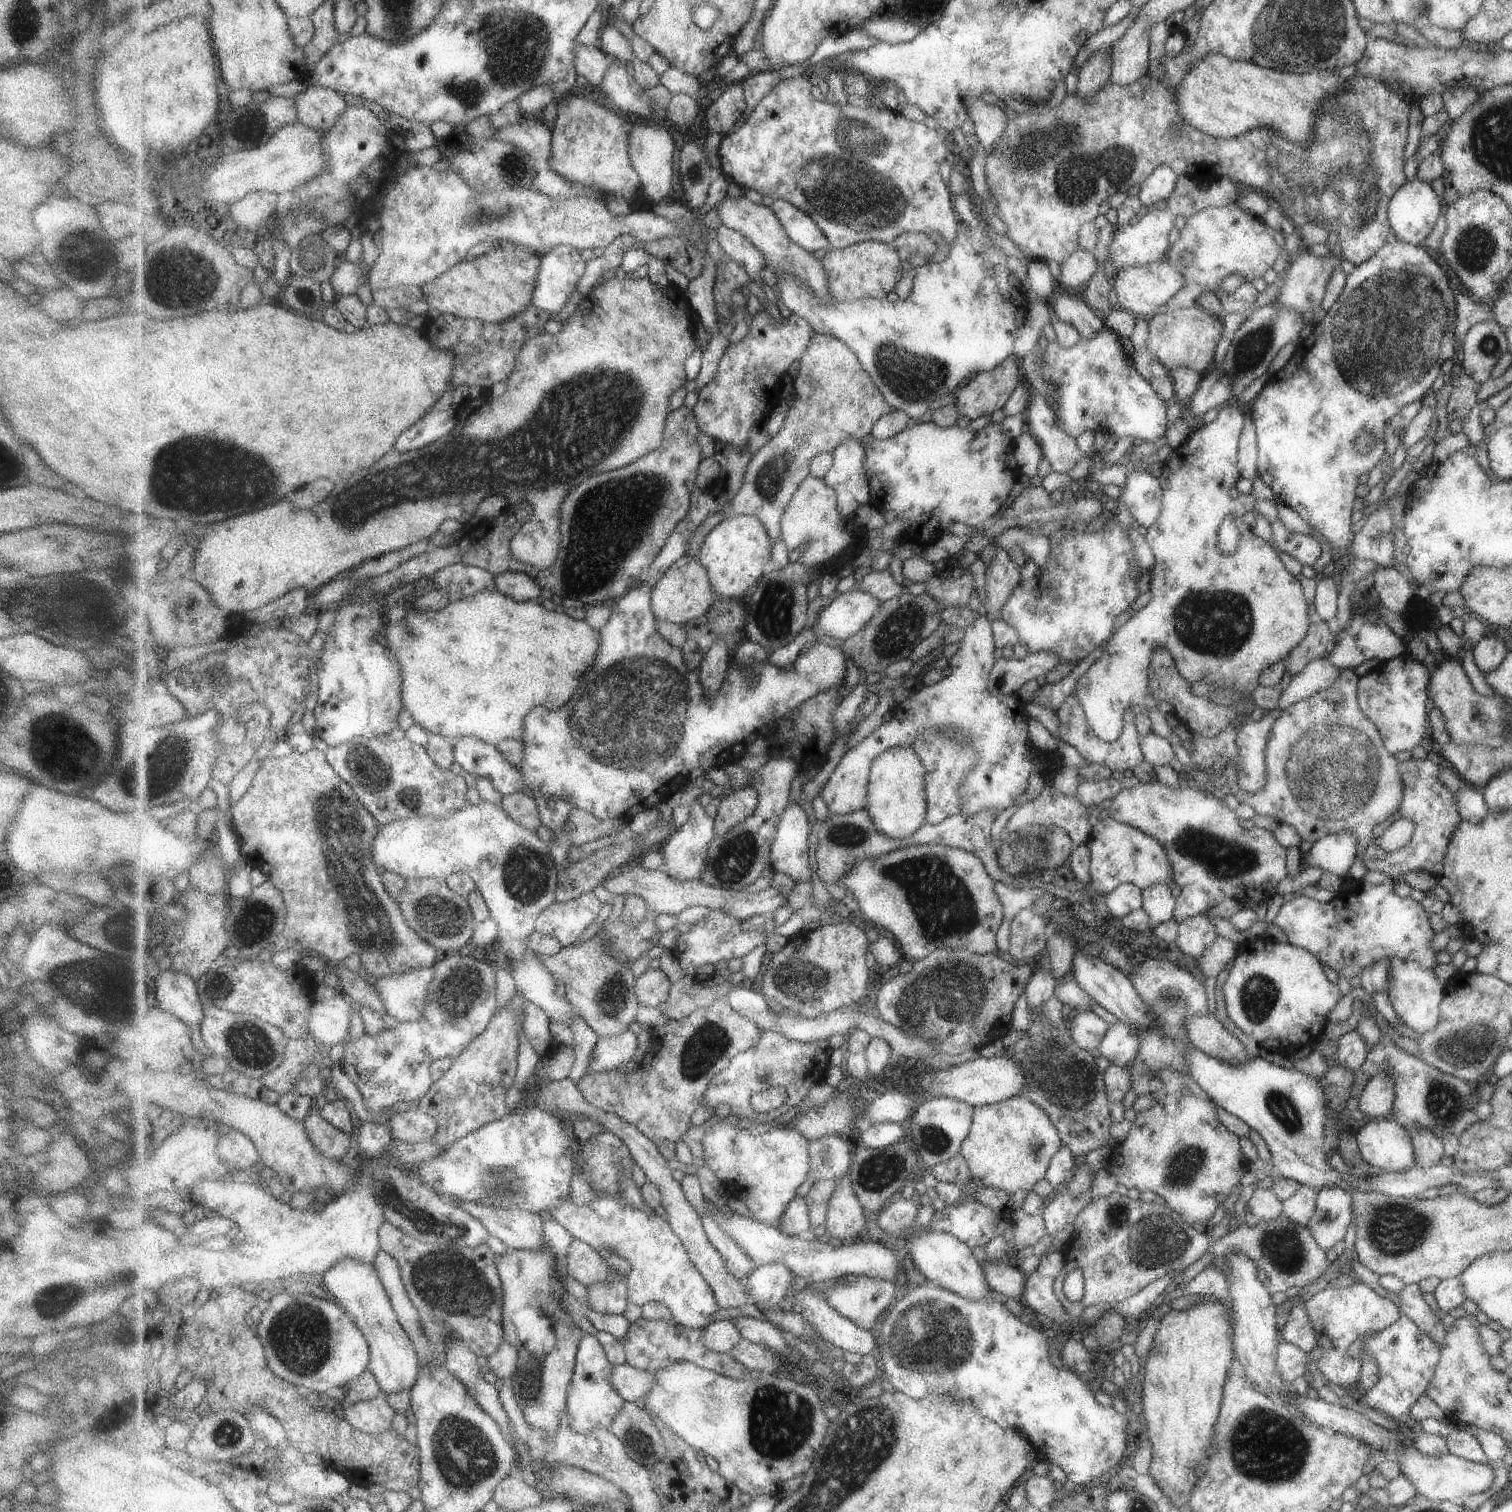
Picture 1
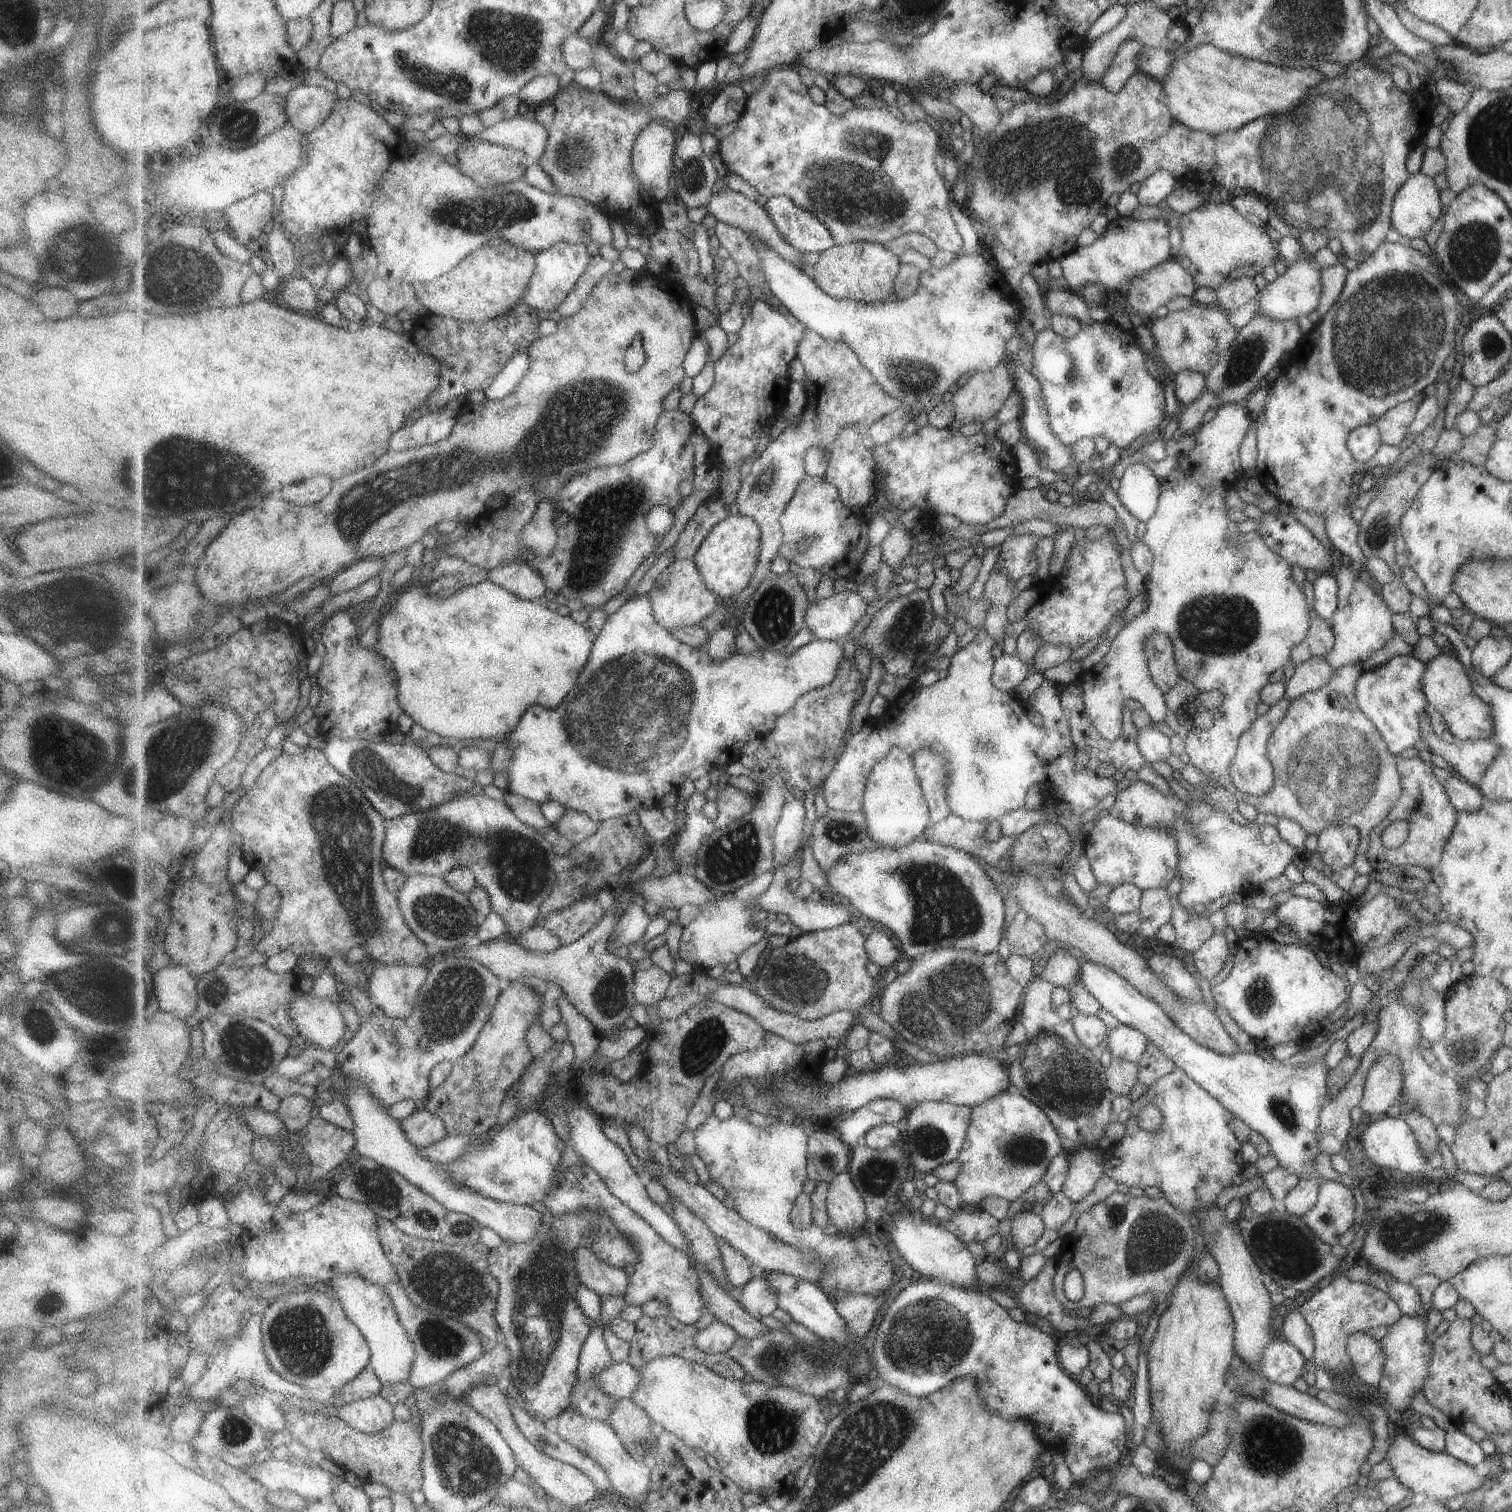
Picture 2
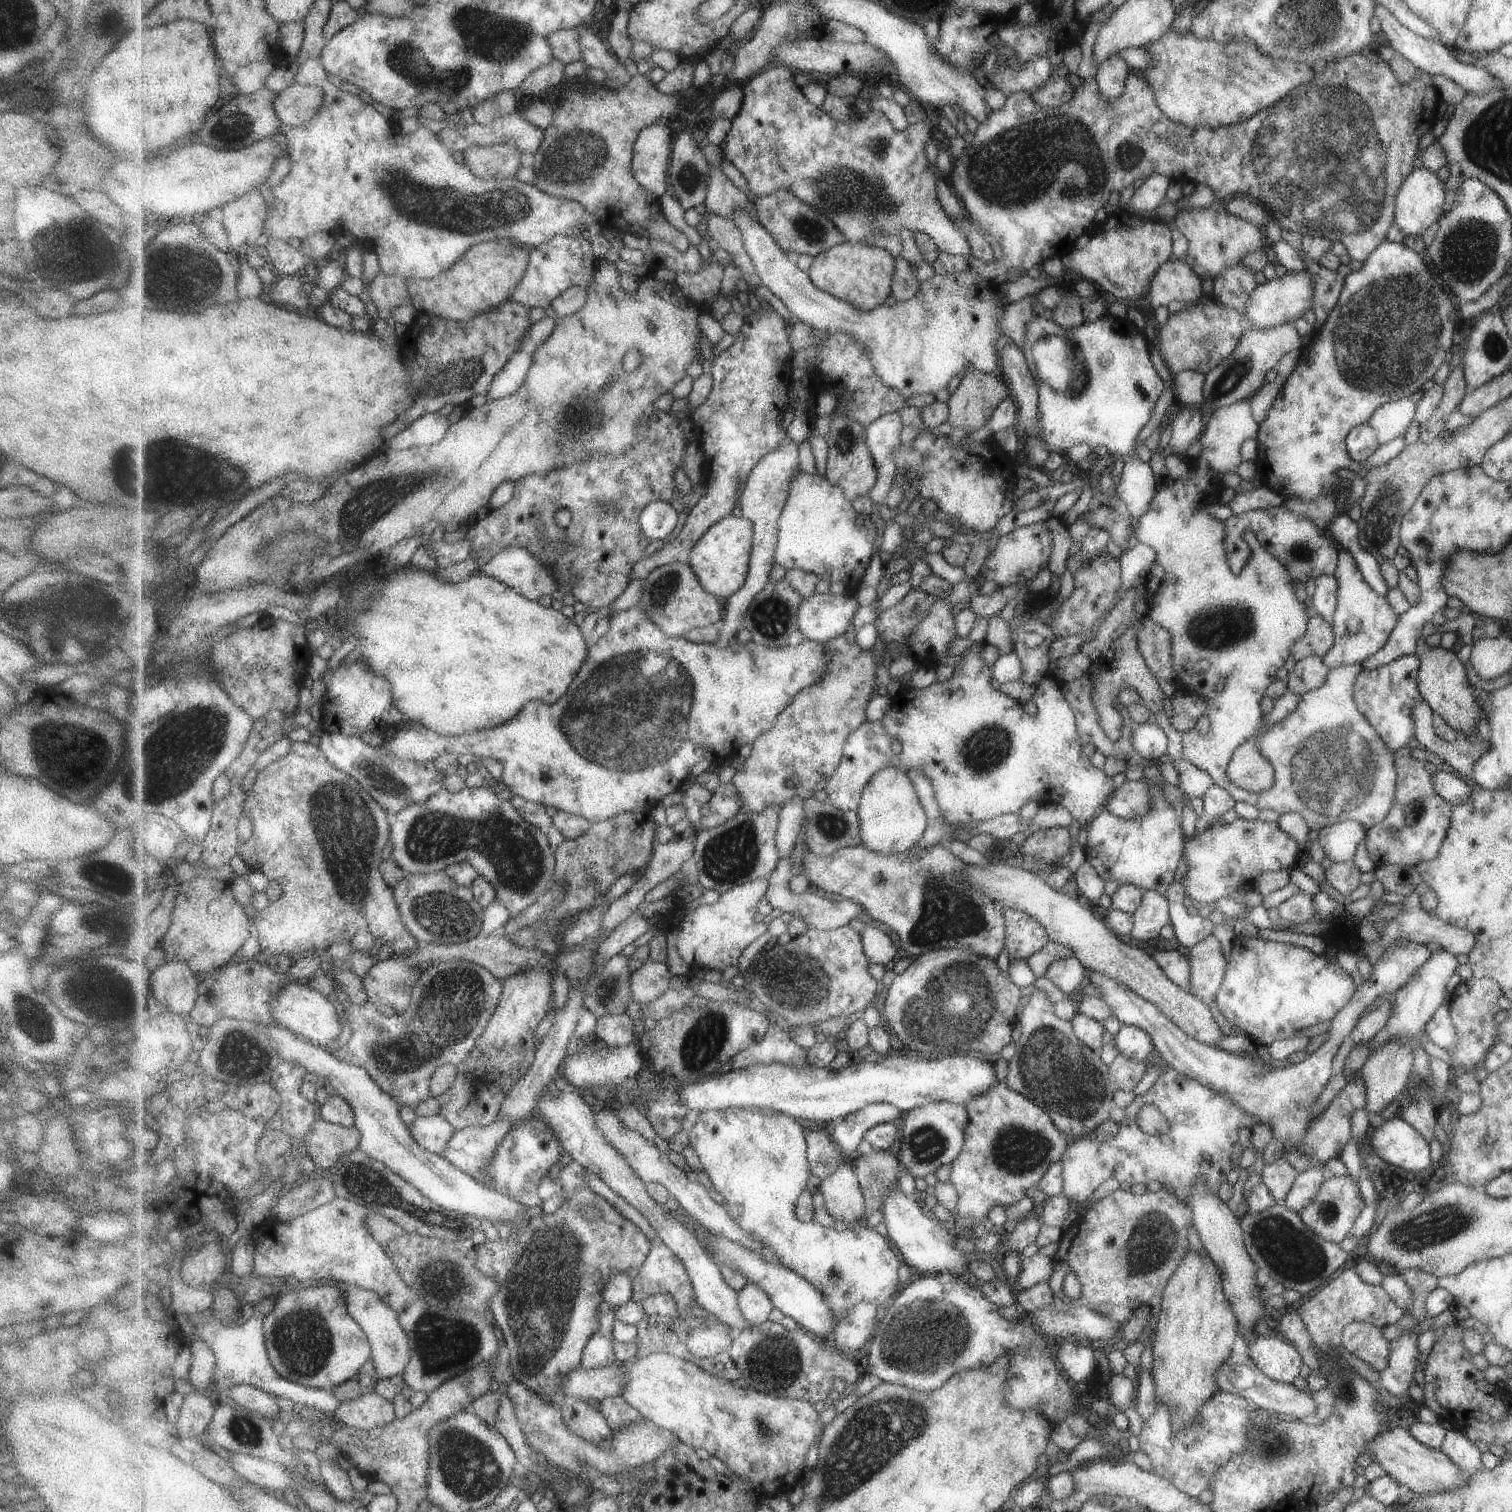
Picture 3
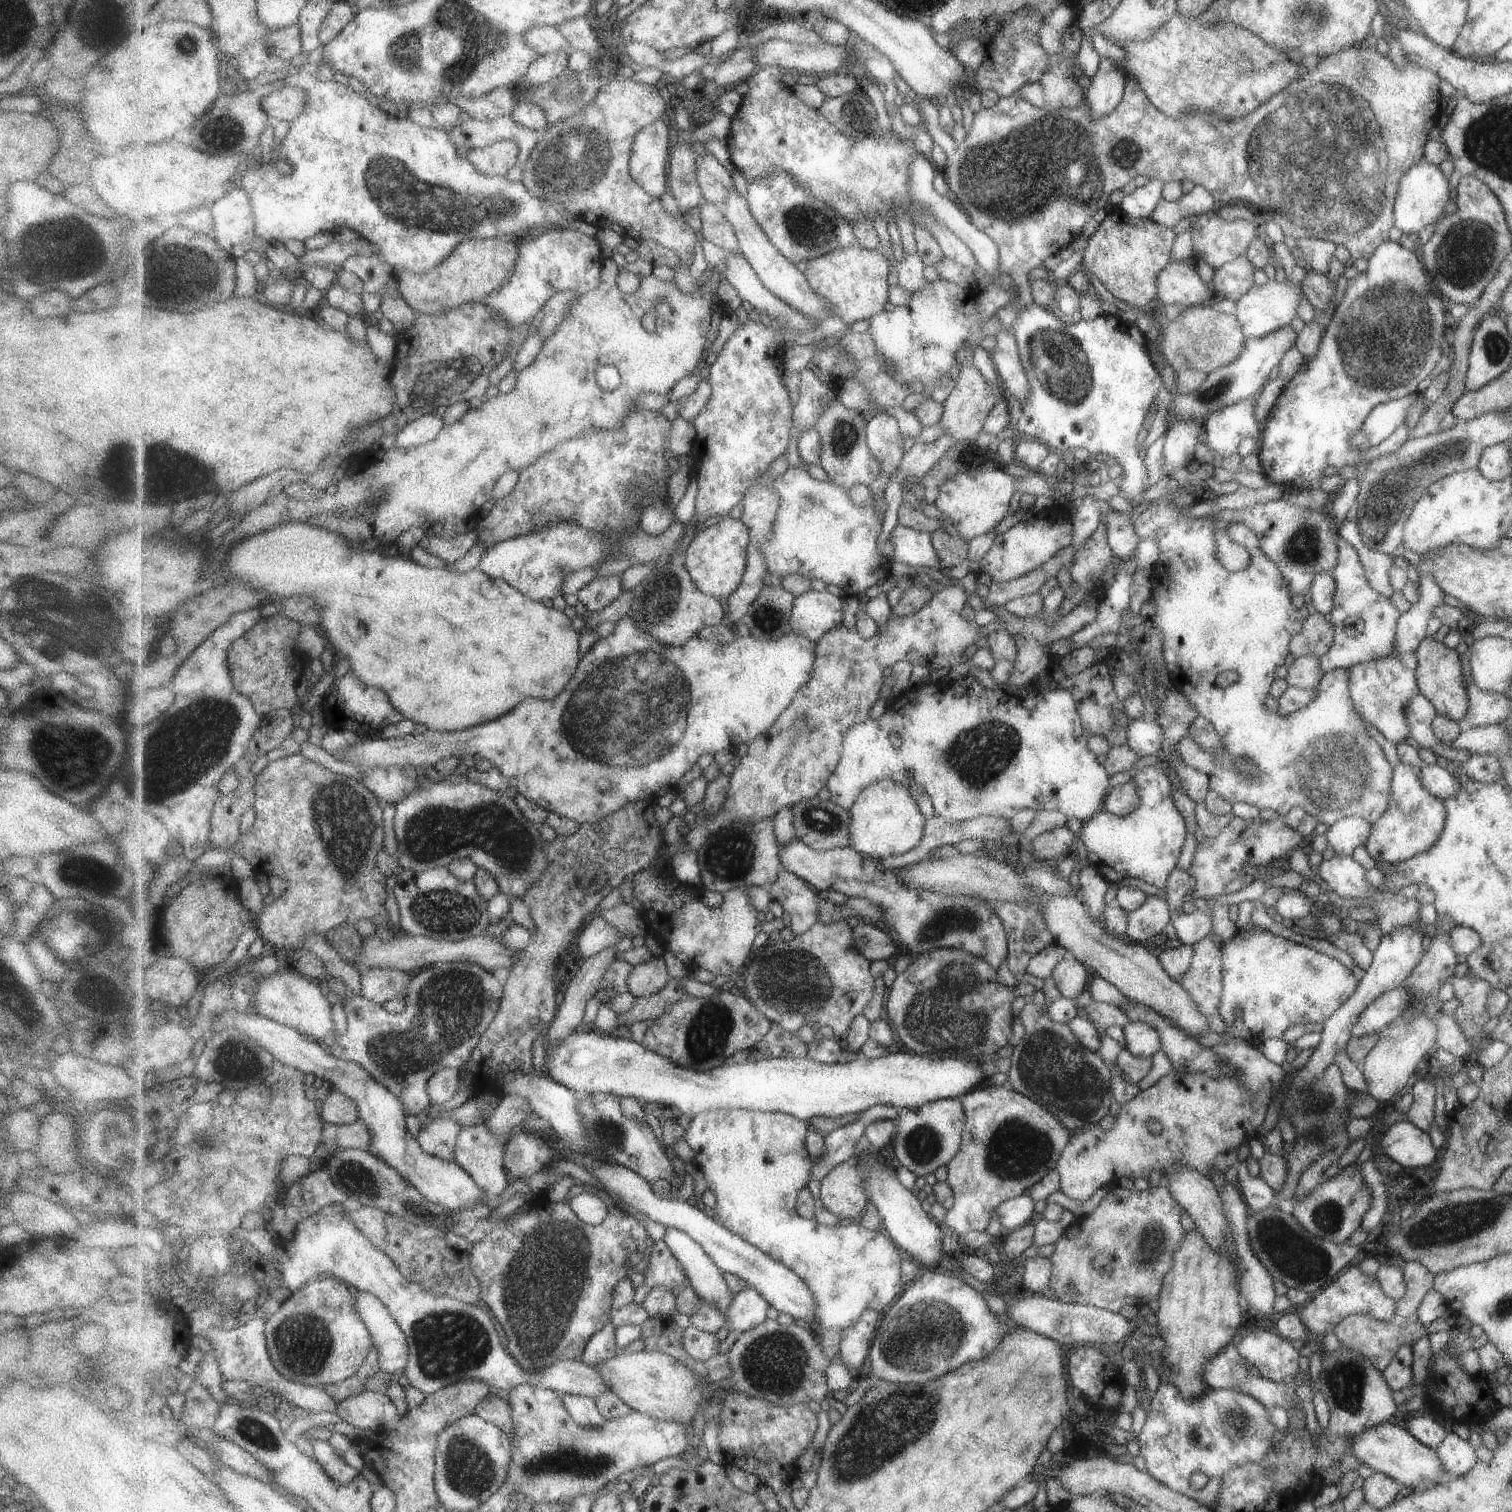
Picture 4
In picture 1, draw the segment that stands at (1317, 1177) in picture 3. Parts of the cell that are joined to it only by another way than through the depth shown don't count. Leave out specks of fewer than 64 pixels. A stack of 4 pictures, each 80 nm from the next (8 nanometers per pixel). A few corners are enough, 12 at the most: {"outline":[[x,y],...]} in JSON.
{"outline":[[1299,1185],[1282,1200],[1281,1216],[1307,1227],[1318,1192]]}

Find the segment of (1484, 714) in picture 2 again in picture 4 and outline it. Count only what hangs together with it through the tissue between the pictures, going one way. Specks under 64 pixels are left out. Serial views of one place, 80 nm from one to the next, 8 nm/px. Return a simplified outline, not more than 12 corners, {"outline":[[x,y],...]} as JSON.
{"outline":[[1425,636],[1413,653],[1418,693],[1459,722],[1468,698],[1457,651]]}

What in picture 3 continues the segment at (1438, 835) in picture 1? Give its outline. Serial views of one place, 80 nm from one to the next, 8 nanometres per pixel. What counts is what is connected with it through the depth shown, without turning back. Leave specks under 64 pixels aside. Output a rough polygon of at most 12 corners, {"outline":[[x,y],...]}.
{"outline":[[1394,754],[1393,802],[1365,831],[1371,862],[1435,858],[1451,805],[1425,761]]}

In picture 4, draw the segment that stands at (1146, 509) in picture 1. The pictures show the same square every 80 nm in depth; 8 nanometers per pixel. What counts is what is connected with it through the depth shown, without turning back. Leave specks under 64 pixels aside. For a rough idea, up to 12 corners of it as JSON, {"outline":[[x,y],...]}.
{"outline":[[1019,305],[1030,382],[1015,433],[1120,464],[1162,387],[1147,335]]}

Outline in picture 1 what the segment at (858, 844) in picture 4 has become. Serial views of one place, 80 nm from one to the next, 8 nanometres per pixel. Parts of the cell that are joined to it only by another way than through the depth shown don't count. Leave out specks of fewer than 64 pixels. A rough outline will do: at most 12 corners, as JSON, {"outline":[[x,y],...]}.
{"outline":[[914,744],[872,762],[866,809],[902,839],[926,824],[927,770]]}

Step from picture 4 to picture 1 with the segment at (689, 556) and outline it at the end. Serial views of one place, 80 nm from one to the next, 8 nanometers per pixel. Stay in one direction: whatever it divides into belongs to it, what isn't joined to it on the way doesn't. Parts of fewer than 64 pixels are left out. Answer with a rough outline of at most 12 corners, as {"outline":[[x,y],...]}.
{"outline":[[729,515],[697,554],[717,597],[744,601],[775,550],[755,515]]}

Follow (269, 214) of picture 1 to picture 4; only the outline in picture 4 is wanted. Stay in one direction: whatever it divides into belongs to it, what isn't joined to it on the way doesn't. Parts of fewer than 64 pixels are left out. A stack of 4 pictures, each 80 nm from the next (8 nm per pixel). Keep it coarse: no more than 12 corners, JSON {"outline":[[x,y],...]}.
{"outline":[[233,190],[213,206],[212,234],[235,258],[253,250],[252,198]]}

